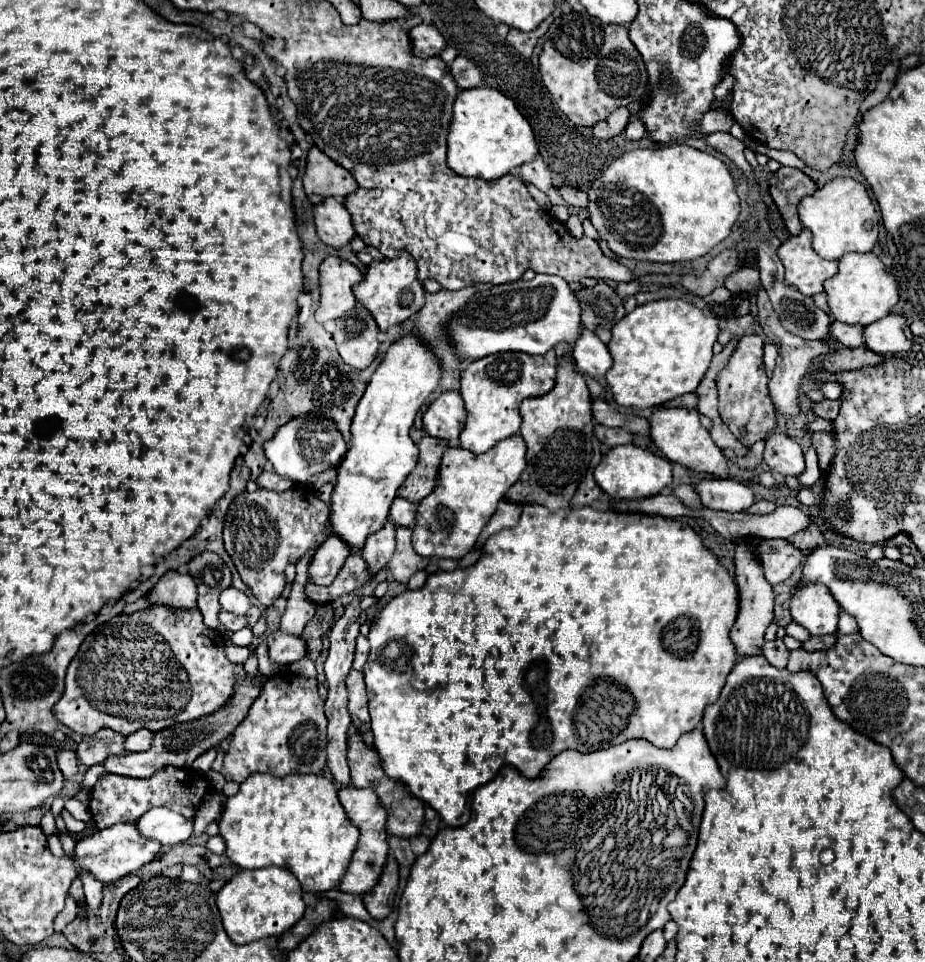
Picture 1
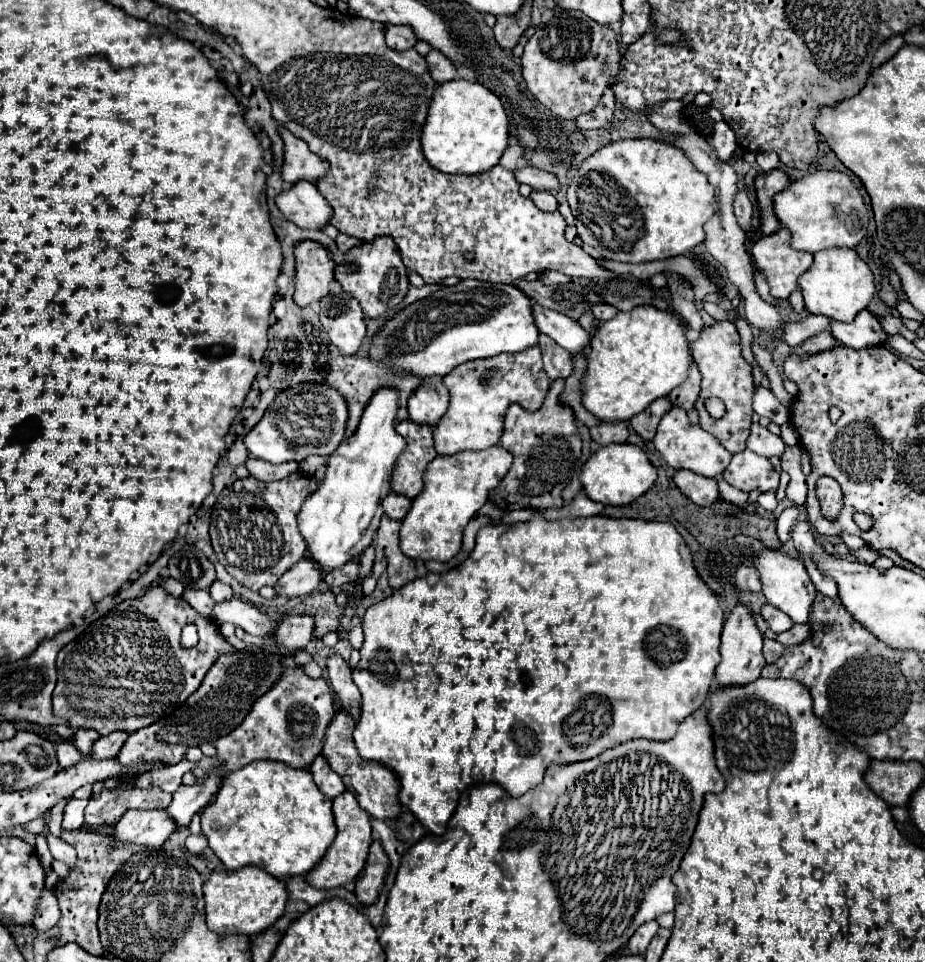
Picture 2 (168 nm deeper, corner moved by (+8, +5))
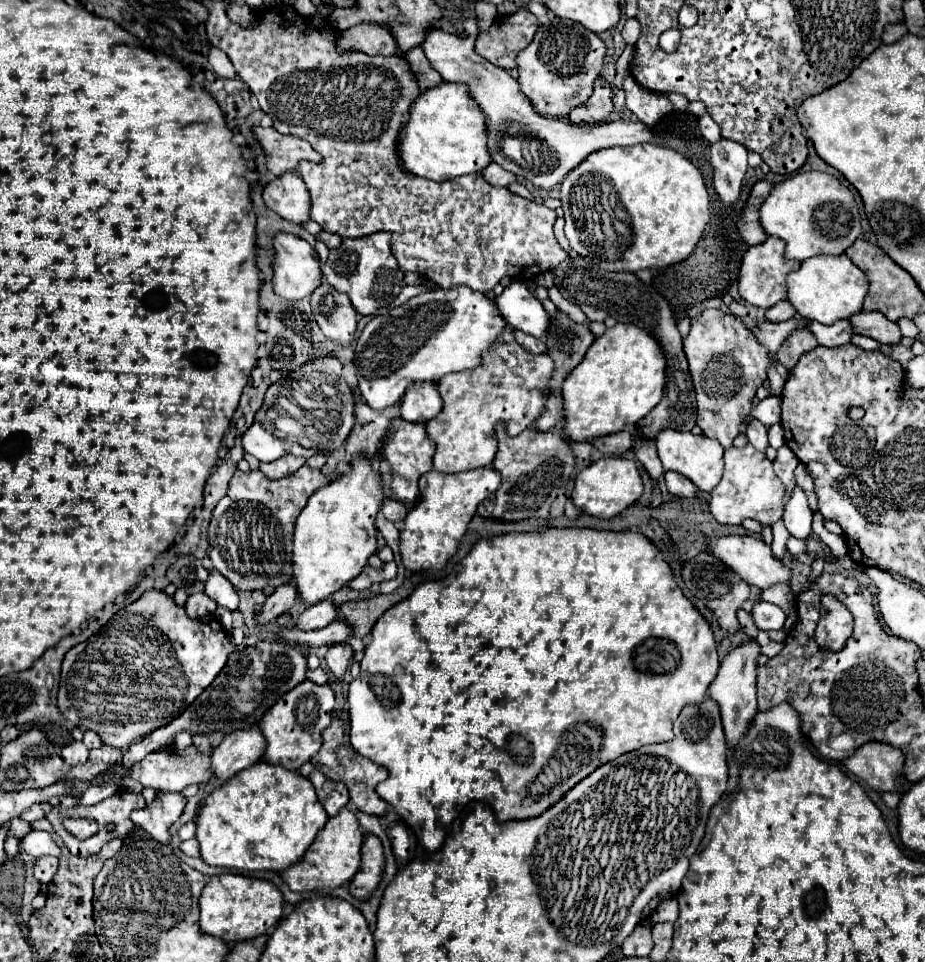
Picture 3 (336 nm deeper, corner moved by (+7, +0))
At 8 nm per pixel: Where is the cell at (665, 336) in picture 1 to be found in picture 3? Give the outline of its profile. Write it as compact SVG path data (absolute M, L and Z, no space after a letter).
M617 323L607 329L595 343L587 349L583 361L569 373L563 383L563 405L565 405L565 435L571 441L591 441L601 435L611 435L617 431L625 431L637 421L641 421L663 397L667 383L667 359L661 343L649 335L645 329L633 323Z

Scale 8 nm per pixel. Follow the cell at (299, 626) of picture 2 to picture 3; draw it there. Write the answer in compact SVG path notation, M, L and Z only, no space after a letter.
M331 599L323 601L323 603L315 603L315 607L309 607L305 609L299 619L297 619L297 625L301 631L315 631L315 629L323 629L327 627L331 621L337 619L337 613L335 613L335 605Z

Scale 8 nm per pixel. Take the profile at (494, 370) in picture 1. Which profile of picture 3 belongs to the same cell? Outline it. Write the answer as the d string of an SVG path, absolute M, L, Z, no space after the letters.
M507 329L503 339L483 355L481 367L445 375L437 385L443 397L443 411L435 419L427 421L427 435L437 445L433 467L443 473L459 473L491 465L497 439L495 425L505 421L509 435L525 431L543 413L549 395L547 381L551 379L551 371L553 359L547 353L537 359L537 355L531 355L515 343L511 329Z

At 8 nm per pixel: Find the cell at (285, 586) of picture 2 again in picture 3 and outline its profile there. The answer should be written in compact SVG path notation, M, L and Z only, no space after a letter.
M285 583L283 587L277 587L275 593L267 597L267 601L261 609L261 615L257 615L255 623L265 625L265 623L275 621L279 615L287 613L297 603L297 599L299 599L299 593L295 591L293 583Z

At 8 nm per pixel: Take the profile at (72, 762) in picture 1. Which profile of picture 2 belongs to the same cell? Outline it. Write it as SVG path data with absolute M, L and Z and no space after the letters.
M60 742L56 746L56 750L58 750L58 764L60 764L60 768L62 766L74 766L74 764L78 764L82 760L80 750L72 742Z

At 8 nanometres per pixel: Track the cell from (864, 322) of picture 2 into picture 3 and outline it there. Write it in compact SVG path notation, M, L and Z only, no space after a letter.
M847 319L835 321L833 325L823 325L823 323L809 323L809 331L817 337L819 345L825 347L841 347L849 345L855 331Z

